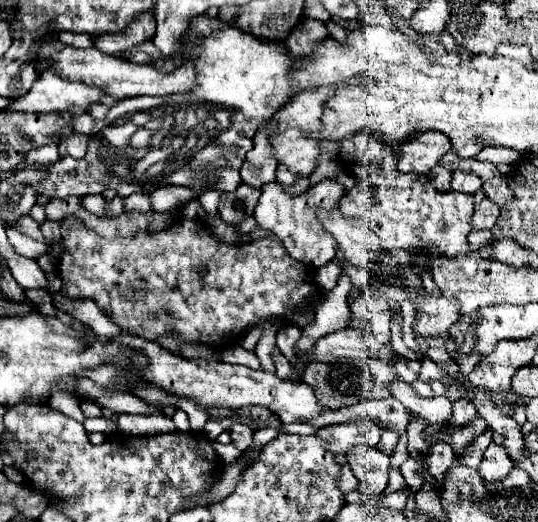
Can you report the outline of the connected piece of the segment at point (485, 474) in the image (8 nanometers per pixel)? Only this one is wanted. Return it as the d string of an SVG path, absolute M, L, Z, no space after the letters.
M490 444L482 454L482 462L478 466L478 474L484 480L504 480L504 476L514 468L512 460L508 458L508 450L500 444Z

